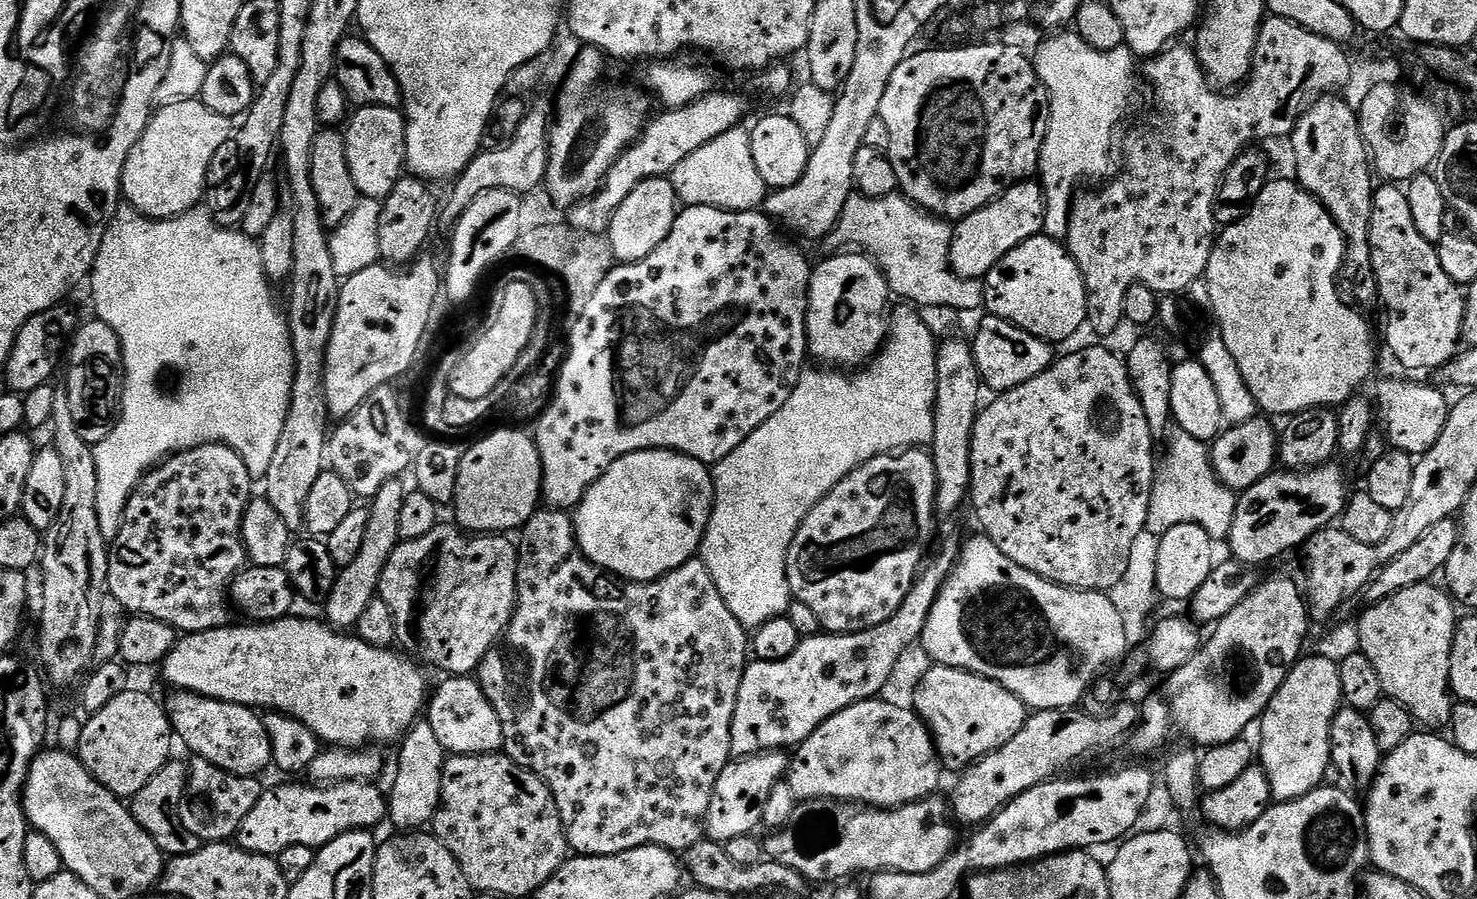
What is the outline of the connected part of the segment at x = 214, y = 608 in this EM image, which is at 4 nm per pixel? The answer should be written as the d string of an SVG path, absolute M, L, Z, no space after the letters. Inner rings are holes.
M203 444L197 448L191 448L189 452L177 452L169 456L164 463L156 465L147 476L140 480L139 486L132 492L132 496L126 504L126 510L120 517L118 536L111 541L108 554L107 595L115 598L129 617L145 616L161 620L180 634L229 627L231 620L228 619L234 616L233 609L230 607L230 589L236 577L249 563L248 551L244 549L244 515L248 505L254 499L252 487L254 487L254 481L250 470L246 470L246 462L242 462L240 455L225 444Z

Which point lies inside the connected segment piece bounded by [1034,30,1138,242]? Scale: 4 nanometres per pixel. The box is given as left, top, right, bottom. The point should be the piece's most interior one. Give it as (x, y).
(1090, 91)

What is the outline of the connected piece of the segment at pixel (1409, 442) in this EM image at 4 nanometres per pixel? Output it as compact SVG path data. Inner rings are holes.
M1384 380L1380 384L1378 412L1388 431L1387 443L1395 451L1408 452L1413 458L1423 456L1438 442L1438 434L1442 434L1442 426L1446 426L1449 407L1450 400L1428 384L1411 384L1408 380Z

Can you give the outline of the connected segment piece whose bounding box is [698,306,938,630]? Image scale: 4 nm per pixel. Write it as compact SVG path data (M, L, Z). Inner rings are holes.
M904 306L904 309L897 316L895 313L891 317L888 339L885 340L883 348L868 361L866 366L853 371L851 375L840 370L824 370L828 372L806 370L800 375L800 381L796 383L796 388L790 394L790 398L786 398L786 406L782 406L782 410L778 410L778 414L774 414L769 420L762 422L762 426L758 426L758 430L754 430L754 434L750 434L750 438L746 438L746 442L742 442L742 446L738 446L738 450L726 454L726 458L722 458L711 469L712 491L714 493L712 517L708 523L708 528L704 531L704 541L700 543L698 556L704 561L706 570L710 570L710 578L714 578L714 586L718 586L718 594L722 594L722 602L726 602L726 606L730 606L730 614L734 614L734 618L738 618L738 622L745 630L761 628L766 622L785 615L788 611L788 605L793 603L794 597L788 585L788 551L794 542L797 530L806 518L806 514L810 514L812 507L827 492L834 490L834 486L838 486L838 482L842 482L842 478L846 478L854 469L860 467L861 464L870 462L875 456L886 456L917 446L931 445L935 428L938 339L936 340L935 334L932 333L931 326L919 314L921 315L912 306Z

